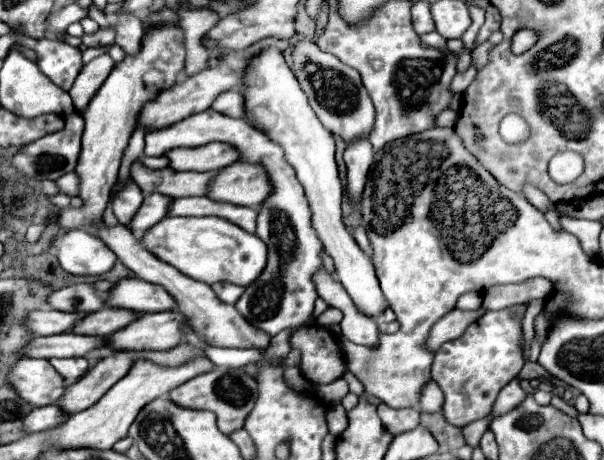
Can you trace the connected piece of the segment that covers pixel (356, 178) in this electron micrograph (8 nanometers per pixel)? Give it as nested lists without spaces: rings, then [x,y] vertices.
[[[360,140],[360,144],[348,144],[344,152],[344,162],[348,168],[348,192],[352,200],[360,202],[360,194],[364,190],[366,174],[372,164],[372,146],[368,140]]]

